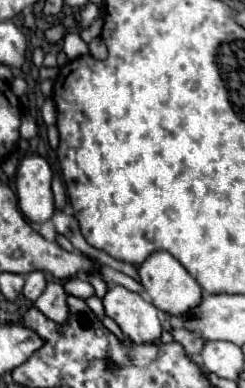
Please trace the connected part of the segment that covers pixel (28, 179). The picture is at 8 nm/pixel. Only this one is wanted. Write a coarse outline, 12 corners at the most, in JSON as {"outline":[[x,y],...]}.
{"outline":[[26,155],[16,173],[20,211],[36,223],[54,215],[52,169]]}

